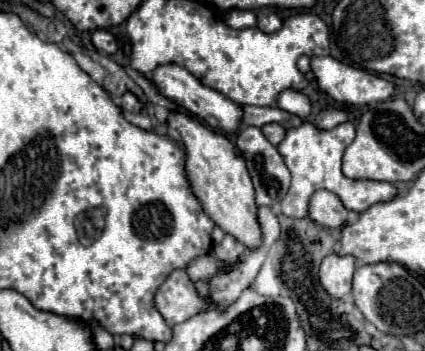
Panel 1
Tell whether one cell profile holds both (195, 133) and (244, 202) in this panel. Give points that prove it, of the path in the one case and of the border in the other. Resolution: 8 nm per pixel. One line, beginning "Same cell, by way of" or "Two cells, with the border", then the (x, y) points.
Same cell, by way of (209, 144), (223, 156)

